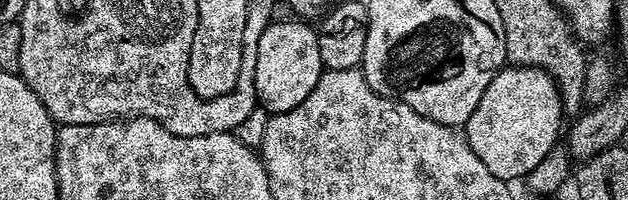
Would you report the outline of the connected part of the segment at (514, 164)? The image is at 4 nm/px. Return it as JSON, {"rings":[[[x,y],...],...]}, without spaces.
{"rings":[[[514,65],[513,67],[503,67],[488,83],[488,91],[484,91],[484,95],[480,95],[480,103],[476,103],[476,111],[472,111],[472,115],[466,120],[464,126],[464,136],[466,141],[472,147],[472,151],[476,155],[476,159],[480,159],[480,163],[484,163],[484,167],[488,167],[488,171],[492,171],[492,175],[496,175],[501,181],[514,183],[514,180],[524,179],[531,170],[535,169],[538,164],[549,153],[555,150],[557,141],[560,141],[560,133],[558,137],[558,128],[562,125],[562,116],[564,110],[562,108],[562,95],[558,91],[558,85],[555,84],[554,78],[549,73],[545,73],[542,69],[536,69],[532,65]]]}

